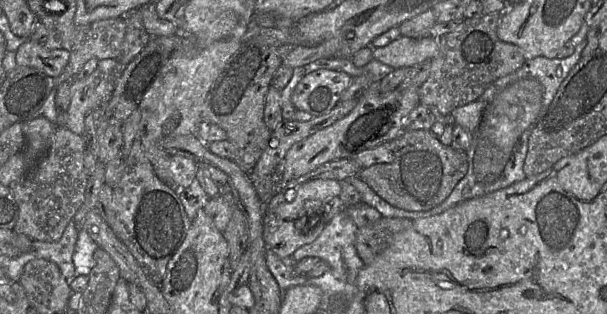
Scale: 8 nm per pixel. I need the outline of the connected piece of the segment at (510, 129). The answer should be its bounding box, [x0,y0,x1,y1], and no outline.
[347,20,589,220]

